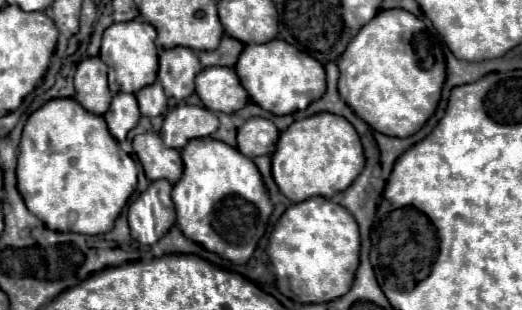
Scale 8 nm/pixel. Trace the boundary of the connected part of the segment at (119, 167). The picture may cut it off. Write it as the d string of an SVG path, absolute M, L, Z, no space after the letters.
M55 98L35 110L21 134L17 160L17 190L25 206L51 230L77 234L103 234L113 228L115 218L137 186L136 161L123 152L107 130L103 116L85 112L73 98Z

